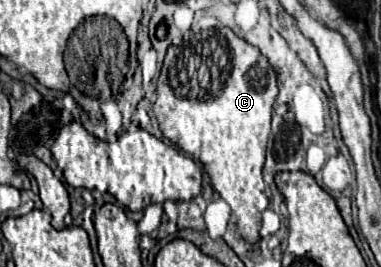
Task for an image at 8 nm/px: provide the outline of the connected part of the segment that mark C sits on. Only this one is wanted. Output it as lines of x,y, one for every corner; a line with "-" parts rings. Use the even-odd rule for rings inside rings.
213,27
193,31
185,41
167,49
157,83
157,101
153,103
153,113
159,121
161,133
191,157
197,155
211,177
213,189
231,207
241,237
249,243
259,241
261,213
269,205
261,169
265,163
267,137
271,133
271,111
275,97
277,81
267,57
261,55
255,45
239,39
229,27

